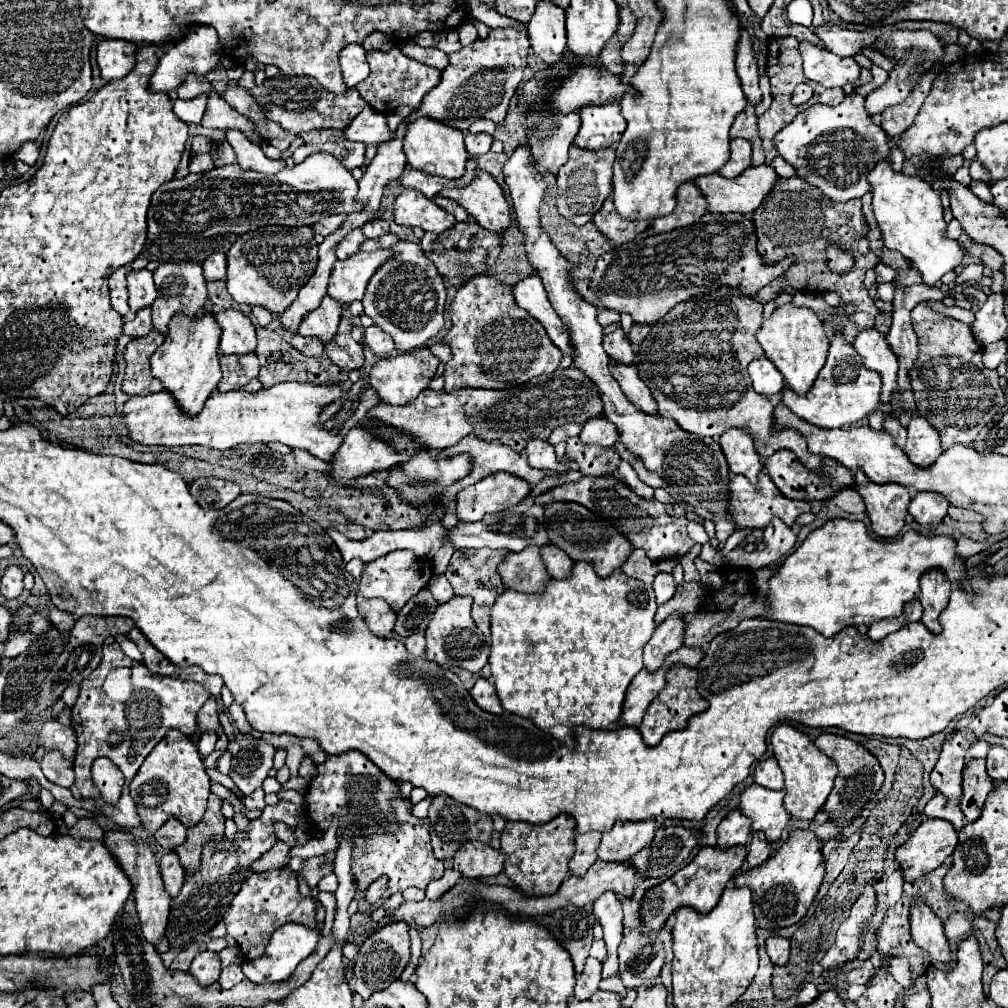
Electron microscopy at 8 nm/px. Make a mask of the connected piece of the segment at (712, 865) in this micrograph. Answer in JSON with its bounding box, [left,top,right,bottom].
[640,846,748,932]

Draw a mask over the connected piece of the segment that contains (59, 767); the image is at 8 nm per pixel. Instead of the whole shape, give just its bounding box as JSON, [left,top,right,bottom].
[42,754,74,788]

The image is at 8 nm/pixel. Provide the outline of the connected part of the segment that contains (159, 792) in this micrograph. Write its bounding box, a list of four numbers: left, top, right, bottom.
[130,730,212,836]

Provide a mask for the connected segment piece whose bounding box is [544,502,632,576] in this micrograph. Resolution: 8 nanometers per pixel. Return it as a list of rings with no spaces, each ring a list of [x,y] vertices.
[[[552,502],[544,506],[546,514],[546,532],[550,538],[550,544],[556,544],[562,548],[574,562],[586,560],[594,566],[596,574],[608,576],[614,570],[626,562],[626,558],[632,552],[630,542],[612,526],[604,526],[604,520],[596,520],[596,516],[582,504],[576,502]]]

